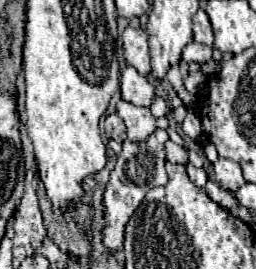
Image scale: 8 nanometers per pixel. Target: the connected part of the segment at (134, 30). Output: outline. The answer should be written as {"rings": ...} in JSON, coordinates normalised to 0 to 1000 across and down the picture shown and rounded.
{"rings":[[[508,89],[484,126],[484,216],[500,238],[516,238],[547,275],[586,275],[586,208],[578,208],[578,126],[563,104]]]}

